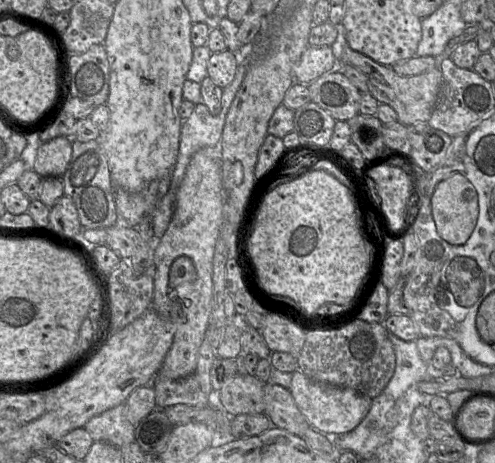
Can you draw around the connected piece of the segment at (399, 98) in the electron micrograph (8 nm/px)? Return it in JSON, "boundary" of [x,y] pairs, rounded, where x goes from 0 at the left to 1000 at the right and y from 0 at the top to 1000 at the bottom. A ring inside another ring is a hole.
{"boundary":[[[691,52],[679,54],[683,80],[667,99],[685,140],[711,140],[739,162],[743,173],[743,199],[768,222],[792,231],[806,263],[828,272],[840,266],[865,266],[881,227],[883,205],[893,177],[889,149],[877,147],[838,164],[810,164],[792,145],[766,138],[747,123],[711,108],[699,89],[699,65]]]}

